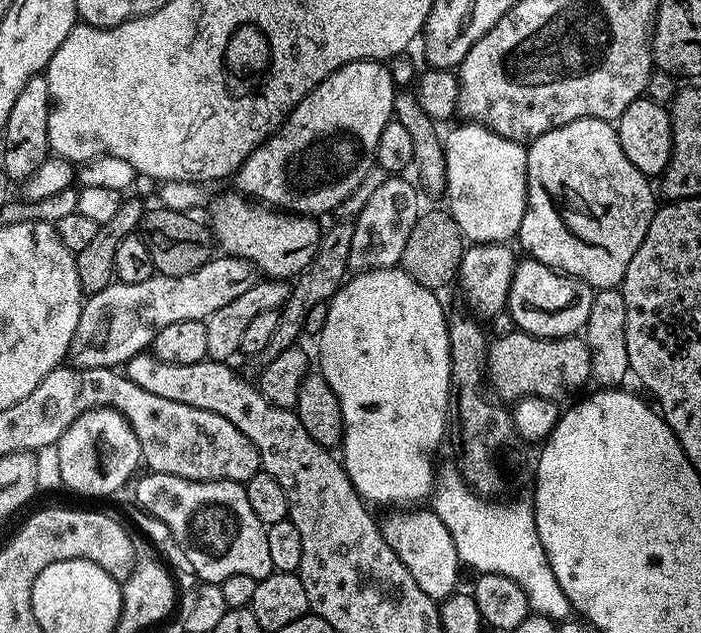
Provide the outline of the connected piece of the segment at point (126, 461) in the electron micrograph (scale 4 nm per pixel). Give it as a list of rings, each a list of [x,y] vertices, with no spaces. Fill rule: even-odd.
[[[95,408],[82,414],[82,418],[75,420],[66,434],[62,434],[55,452],[61,482],[70,491],[81,492],[84,496],[108,496],[118,491],[128,479],[131,481],[137,475],[136,467],[142,464],[134,430],[128,425],[128,419],[112,408]]]

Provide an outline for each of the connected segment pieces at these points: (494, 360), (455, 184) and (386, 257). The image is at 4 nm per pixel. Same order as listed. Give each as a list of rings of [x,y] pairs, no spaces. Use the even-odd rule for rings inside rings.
[[[515,330],[505,336],[496,336],[488,346],[487,371],[494,381],[494,392],[497,397],[508,402],[515,402],[521,396],[537,396],[557,402],[563,396],[576,392],[592,376],[592,351],[583,335],[571,336],[531,336],[529,332]]]
[[[463,122],[447,137],[443,137],[443,148],[445,152],[445,182],[447,184],[446,197],[448,196],[449,215],[455,218],[456,225],[459,226],[460,232],[463,233],[467,241],[473,243],[507,243],[519,233],[522,218],[525,214],[525,206],[528,197],[528,150],[527,147],[519,140],[507,140],[502,138],[491,128],[485,127],[479,122]]]
[[[388,178],[376,189],[364,204],[360,218],[355,219],[356,229],[350,242],[348,267],[360,274],[374,273],[377,269],[394,268],[399,265],[402,250],[406,250],[406,238],[414,230],[414,222],[420,217],[422,205],[412,189],[408,178]]]

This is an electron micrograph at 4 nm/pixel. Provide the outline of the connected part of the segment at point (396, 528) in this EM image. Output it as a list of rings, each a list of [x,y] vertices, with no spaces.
[[[435,511],[416,512],[412,516],[396,518],[383,525],[382,528],[386,542],[402,558],[402,566],[410,570],[410,575],[418,586],[434,601],[442,601],[457,591],[456,579],[460,576],[462,565],[458,554],[454,550],[454,538],[450,538],[450,530],[442,526]]]

